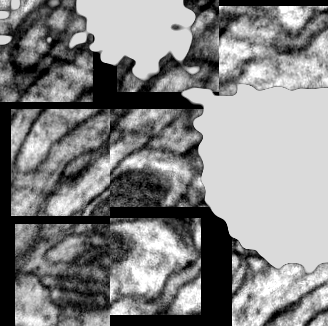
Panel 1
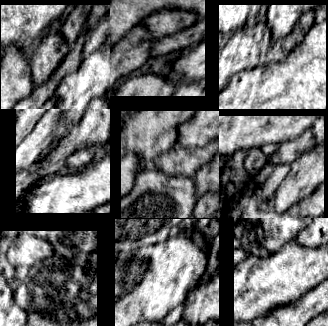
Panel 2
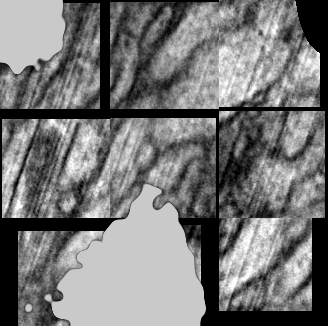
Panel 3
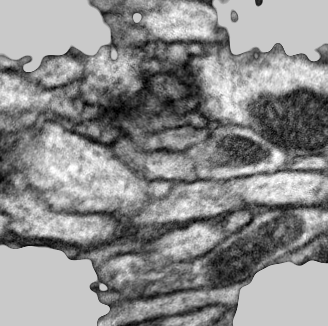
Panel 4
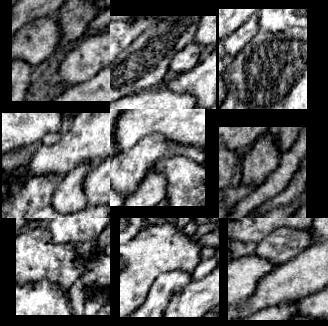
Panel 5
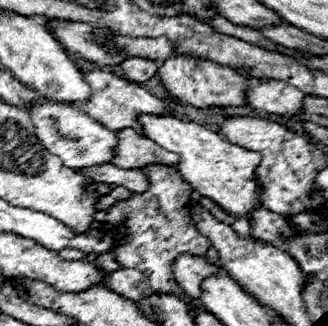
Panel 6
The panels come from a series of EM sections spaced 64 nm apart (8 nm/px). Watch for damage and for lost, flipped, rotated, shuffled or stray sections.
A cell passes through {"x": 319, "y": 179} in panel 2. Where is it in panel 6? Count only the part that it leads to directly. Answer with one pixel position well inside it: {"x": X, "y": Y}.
{"x": 189, "y": 273}

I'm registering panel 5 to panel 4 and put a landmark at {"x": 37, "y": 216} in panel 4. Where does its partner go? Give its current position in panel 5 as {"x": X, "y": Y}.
{"x": 35, "y": 253}

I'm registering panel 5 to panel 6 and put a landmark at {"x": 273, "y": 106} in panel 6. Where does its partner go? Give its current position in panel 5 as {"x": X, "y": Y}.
{"x": 59, "y": 39}

